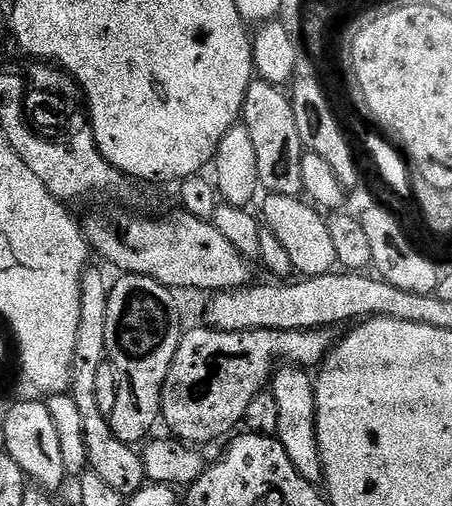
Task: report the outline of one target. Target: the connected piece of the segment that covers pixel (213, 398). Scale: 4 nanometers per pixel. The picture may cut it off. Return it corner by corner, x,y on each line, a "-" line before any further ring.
202,328
203,330
188,329
183,335
183,339
179,341
177,348
177,356
173,356
173,364
169,368
169,376
165,376
165,384
163,385
163,395
161,396
161,418
172,435
178,441
188,444
203,444
199,442
215,442
218,438
226,439
232,433
231,429
235,425
240,425
245,416
245,408
249,408
249,400
253,400
253,396
264,393
265,387
270,383
271,375
276,369
277,364
290,364
293,366
302,366
304,368
315,368
322,363
323,359
331,353
332,346
335,345
337,338
330,329
322,330
242,330
241,332
221,332
210,328

